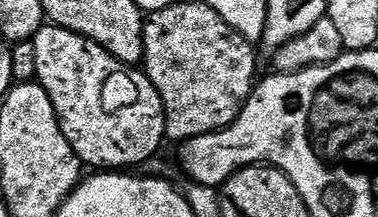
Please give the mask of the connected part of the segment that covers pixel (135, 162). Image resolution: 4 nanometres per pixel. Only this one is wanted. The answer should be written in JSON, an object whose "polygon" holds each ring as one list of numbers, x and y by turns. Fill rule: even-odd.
{"polygon":[[43,25,32,41,35,48,36,80,48,92,58,113,60,128,68,144,72,144,79,162,87,167,94,166,90,168,118,172,123,168,141,167,155,157,153,154,161,148,166,138,166,109,162,107,156,88,141,69,123,66,92,40,59,26]]}

